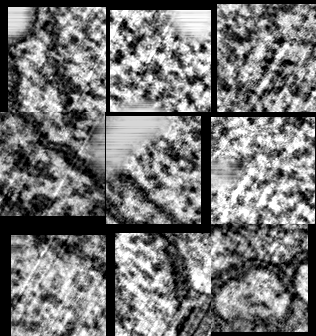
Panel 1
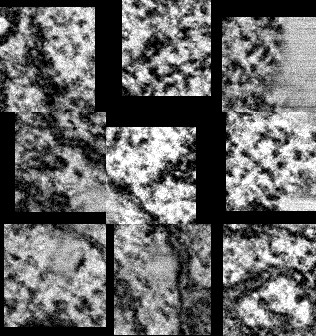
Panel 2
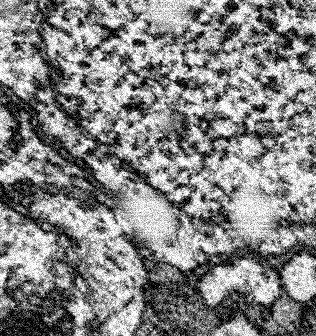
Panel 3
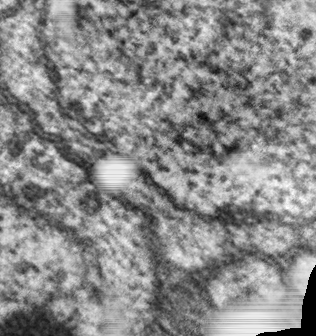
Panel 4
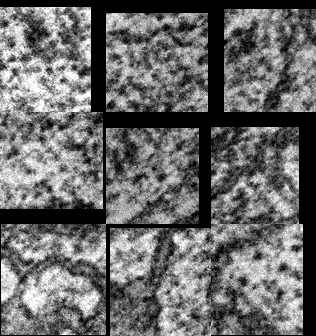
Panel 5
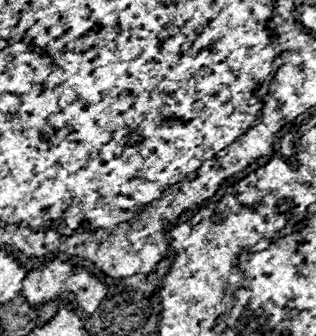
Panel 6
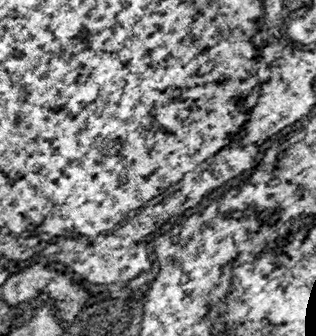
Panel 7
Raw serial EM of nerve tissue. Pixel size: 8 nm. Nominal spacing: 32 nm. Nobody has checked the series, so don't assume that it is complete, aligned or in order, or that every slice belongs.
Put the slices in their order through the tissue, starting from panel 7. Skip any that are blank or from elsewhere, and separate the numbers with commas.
7, 6, 3, 5, 4, 1, 2

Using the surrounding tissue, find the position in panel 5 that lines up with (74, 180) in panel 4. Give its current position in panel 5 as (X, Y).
(217, 212)

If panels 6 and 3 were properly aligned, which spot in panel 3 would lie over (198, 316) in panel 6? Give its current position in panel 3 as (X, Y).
(102, 301)

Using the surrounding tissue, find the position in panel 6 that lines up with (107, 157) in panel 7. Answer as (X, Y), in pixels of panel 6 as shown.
(124, 148)

